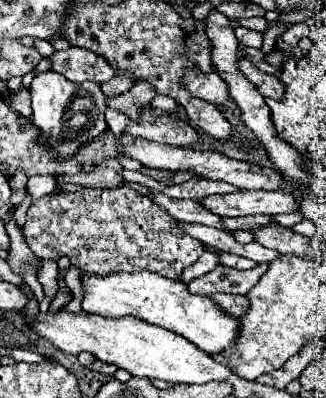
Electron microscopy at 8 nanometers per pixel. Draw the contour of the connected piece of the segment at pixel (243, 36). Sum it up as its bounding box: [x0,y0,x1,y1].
[235,27,263,49]

